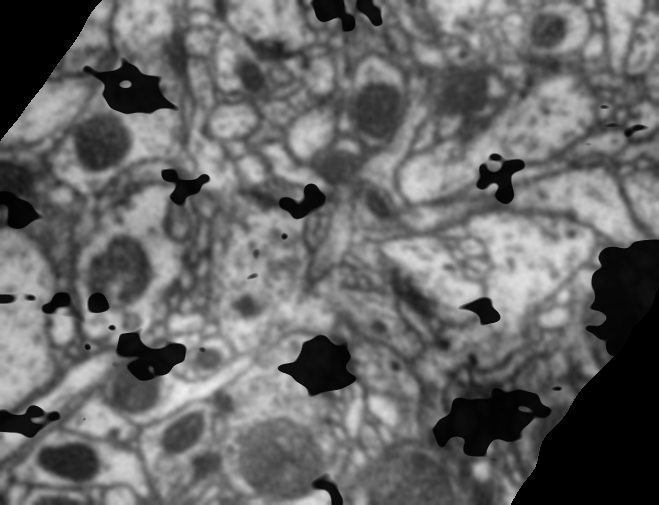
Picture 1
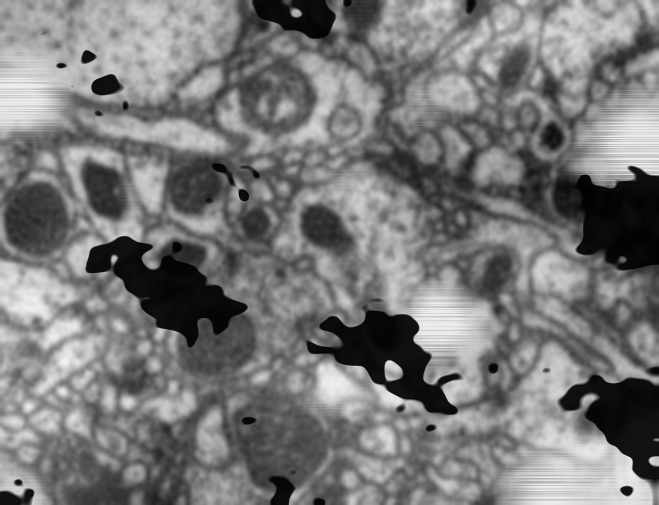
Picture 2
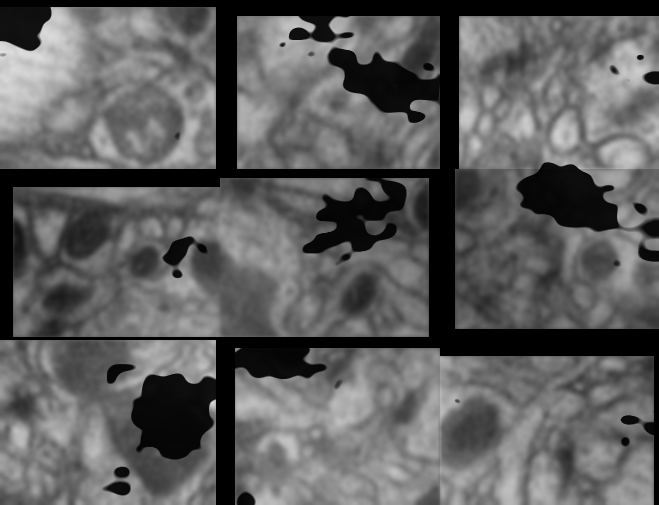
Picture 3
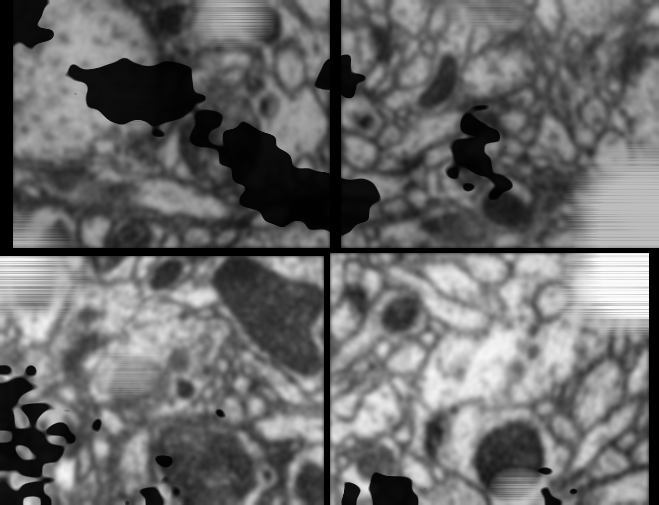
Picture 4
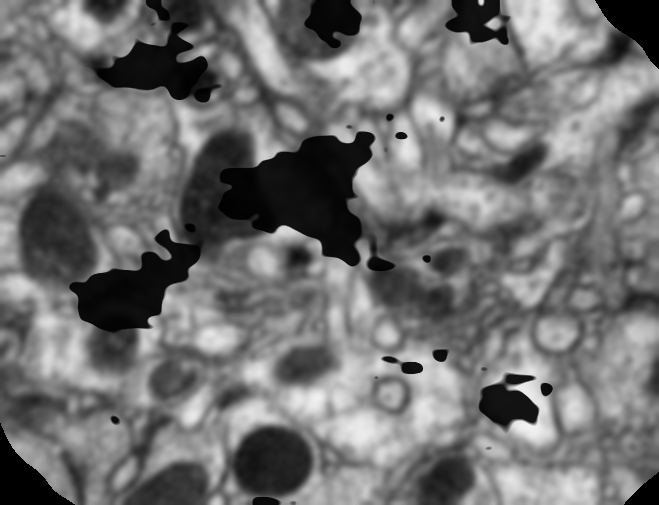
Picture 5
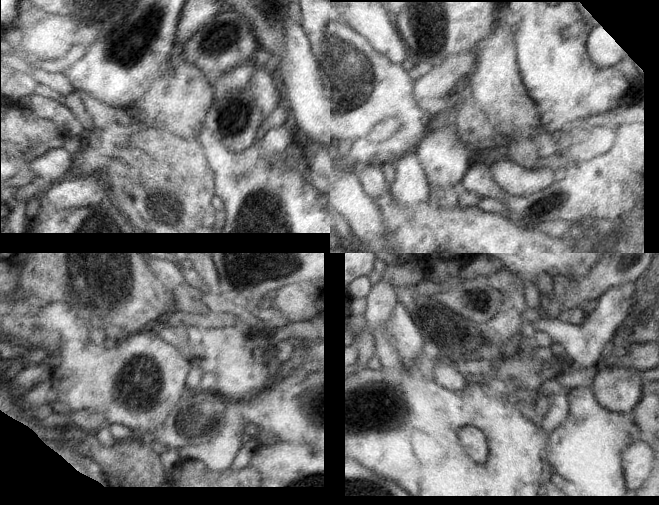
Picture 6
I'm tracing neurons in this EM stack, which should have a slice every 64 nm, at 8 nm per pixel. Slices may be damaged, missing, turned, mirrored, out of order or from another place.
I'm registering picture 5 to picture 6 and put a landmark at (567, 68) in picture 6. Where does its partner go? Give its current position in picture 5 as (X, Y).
(552, 19)

